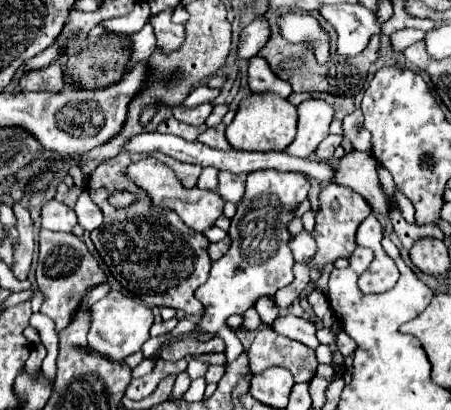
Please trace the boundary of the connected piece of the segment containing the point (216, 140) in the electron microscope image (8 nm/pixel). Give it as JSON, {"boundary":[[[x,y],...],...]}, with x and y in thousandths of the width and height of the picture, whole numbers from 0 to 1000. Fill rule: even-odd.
{"boundary":[[[481,302],[472,312],[459,312],[450,327],[441,327],[437,337],[441,346],[468,356],[468,361],[486,361],[486,366],[512,366],[503,337],[499,337],[499,302]]]}

